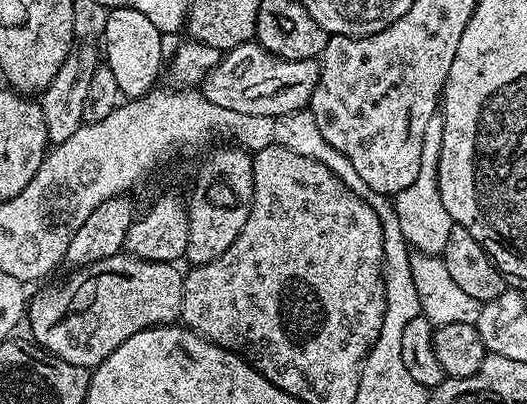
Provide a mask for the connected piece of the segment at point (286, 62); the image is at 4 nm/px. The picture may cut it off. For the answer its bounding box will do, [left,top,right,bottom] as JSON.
[201,41,319,117]

